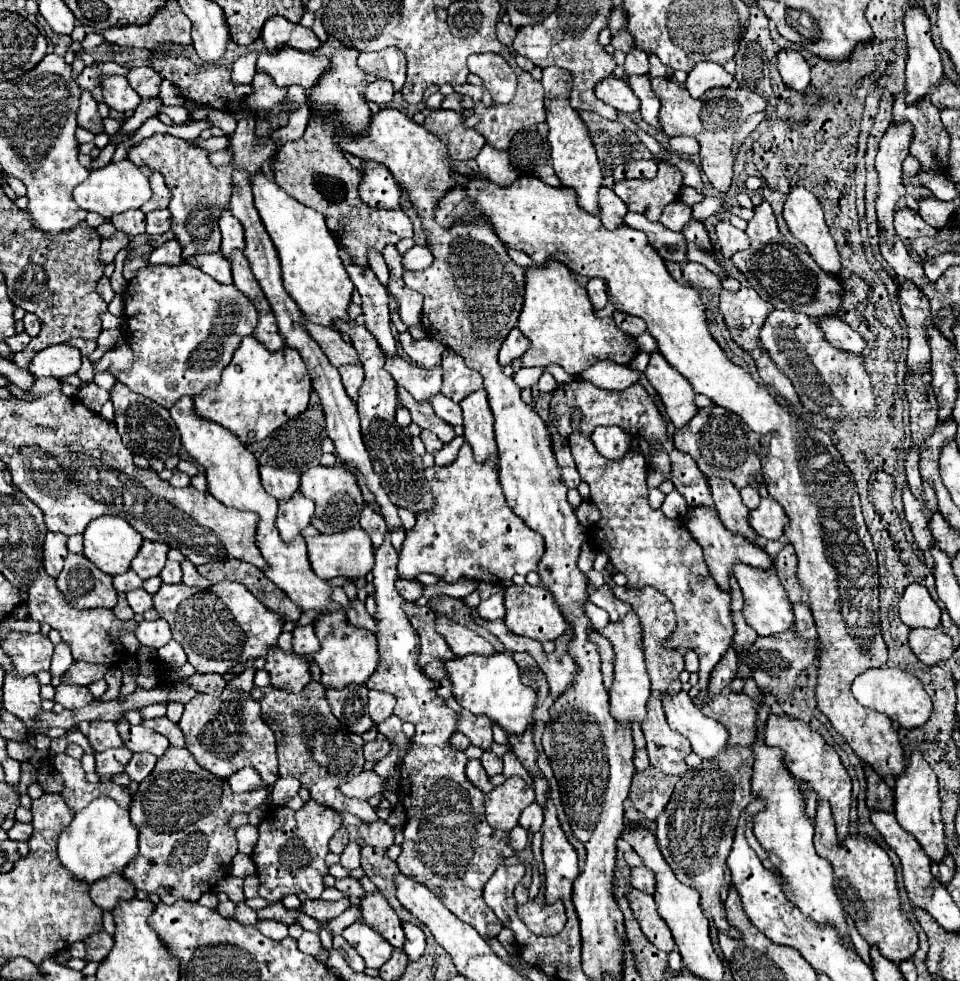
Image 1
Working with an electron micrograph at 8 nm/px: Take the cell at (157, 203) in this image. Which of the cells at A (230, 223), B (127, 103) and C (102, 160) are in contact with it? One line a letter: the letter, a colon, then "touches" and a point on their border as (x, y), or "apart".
A: apart
B: apart
C: apart

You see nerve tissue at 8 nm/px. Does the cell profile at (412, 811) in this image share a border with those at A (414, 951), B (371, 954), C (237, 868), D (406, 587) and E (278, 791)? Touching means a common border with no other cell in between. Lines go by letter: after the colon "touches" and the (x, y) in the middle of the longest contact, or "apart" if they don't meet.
A: apart
B: apart
C: apart
D: touches (398, 591)
E: apart

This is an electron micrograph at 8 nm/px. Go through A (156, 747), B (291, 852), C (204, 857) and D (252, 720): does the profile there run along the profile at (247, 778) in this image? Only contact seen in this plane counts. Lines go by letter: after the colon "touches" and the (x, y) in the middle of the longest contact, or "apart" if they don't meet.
A: apart
B: apart
C: touches (242, 791)
D: touches (252, 767)

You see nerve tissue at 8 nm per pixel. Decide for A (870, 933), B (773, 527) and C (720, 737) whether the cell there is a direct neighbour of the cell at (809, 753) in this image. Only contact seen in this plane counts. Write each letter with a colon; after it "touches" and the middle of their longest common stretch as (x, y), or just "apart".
A: touches (833, 820)
B: apart
C: apart

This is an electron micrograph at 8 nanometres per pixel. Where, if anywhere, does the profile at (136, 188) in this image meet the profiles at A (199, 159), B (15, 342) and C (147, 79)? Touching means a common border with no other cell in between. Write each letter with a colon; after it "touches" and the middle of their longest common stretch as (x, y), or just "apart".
A: touches (132, 162)
B: apart
C: apart

